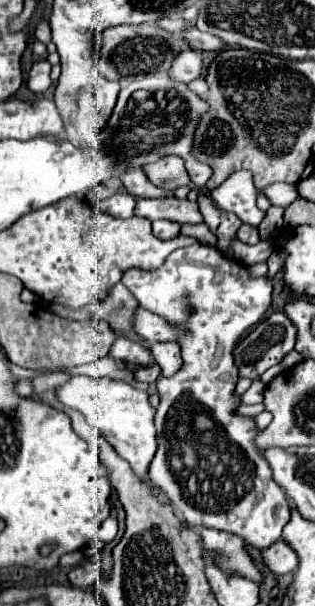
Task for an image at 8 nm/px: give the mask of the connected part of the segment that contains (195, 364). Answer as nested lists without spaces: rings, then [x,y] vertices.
[[[195,242],[193,246],[171,252],[165,264],[157,270],[127,270],[121,282],[135,294],[141,308],[169,318],[169,322],[189,330],[179,340],[183,354],[181,370],[171,378],[157,378],[157,392],[161,396],[155,416],[159,448],[147,472],[149,484],[167,496],[169,504],[181,512],[181,518],[189,526],[233,532],[241,536],[249,546],[259,550],[269,548],[281,538],[283,526],[291,520],[291,502],[287,500],[283,488],[273,480],[269,462],[265,460],[263,450],[259,450],[255,444],[255,438],[261,432],[255,426],[255,420],[237,416],[241,396],[235,394],[239,370],[233,360],[233,350],[247,334],[247,330],[253,330],[271,308],[273,280],[267,276],[253,278],[249,266],[243,262],[227,258],[213,246]]]

